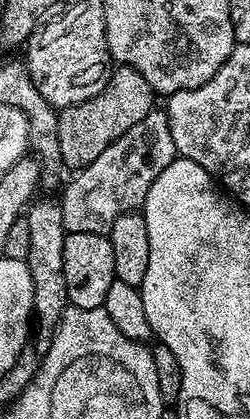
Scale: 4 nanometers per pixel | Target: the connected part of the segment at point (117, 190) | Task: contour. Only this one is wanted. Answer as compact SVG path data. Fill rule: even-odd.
M168 111L149 112L147 118L135 122L123 138L111 142L95 162L80 169L74 175L77 177L66 186L65 193L59 196L66 233L104 233L119 214L138 211L144 205L147 190L151 190L151 182L155 182L175 159L178 159L177 147L175 138L171 138Z

